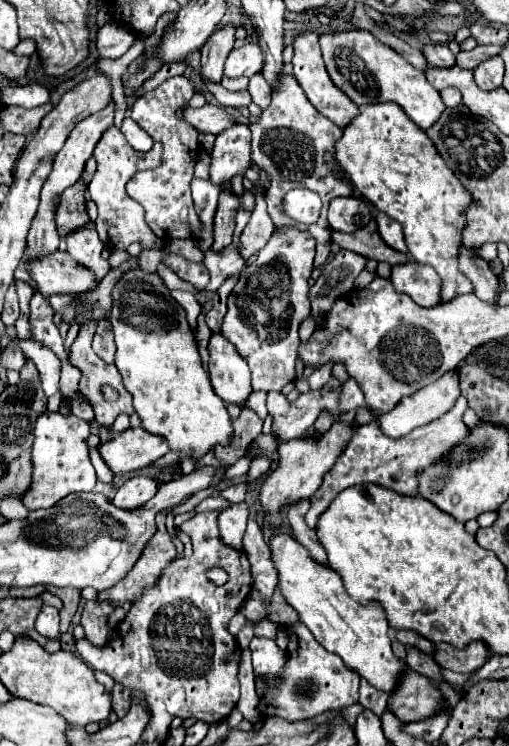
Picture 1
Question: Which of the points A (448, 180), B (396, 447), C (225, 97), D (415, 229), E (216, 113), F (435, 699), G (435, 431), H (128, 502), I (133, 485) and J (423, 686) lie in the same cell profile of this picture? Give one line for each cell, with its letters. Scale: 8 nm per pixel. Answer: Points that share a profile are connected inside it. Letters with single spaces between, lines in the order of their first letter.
A D
B G
C
E
F J
H I

